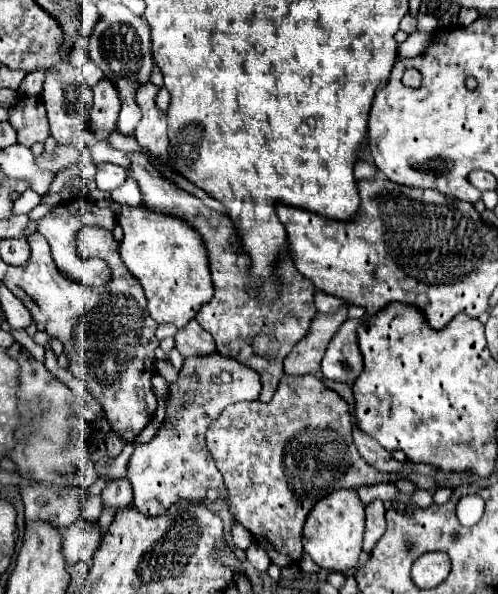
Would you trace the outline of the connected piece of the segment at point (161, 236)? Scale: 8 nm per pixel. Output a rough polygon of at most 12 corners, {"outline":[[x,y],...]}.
{"outline":[[138,206],[120,258],[150,318],[184,328],[214,296],[186,222]]}

